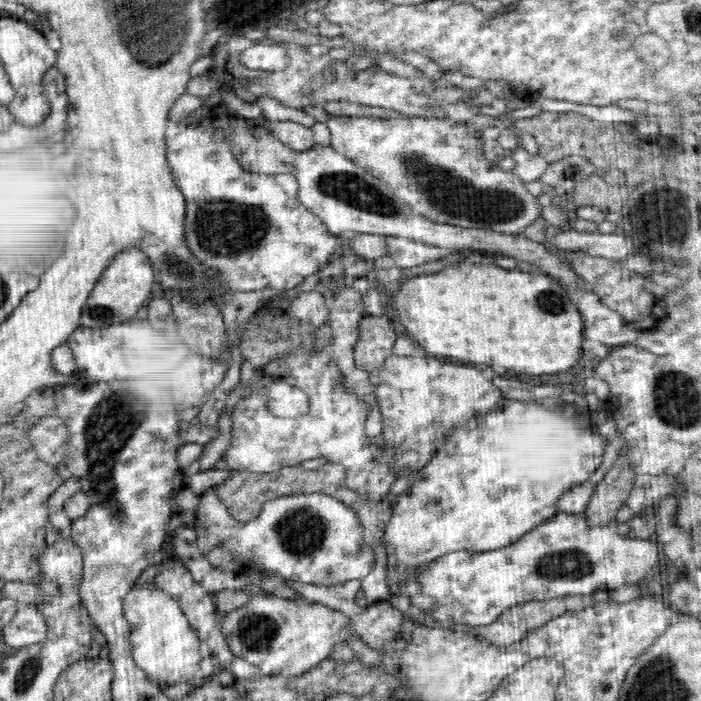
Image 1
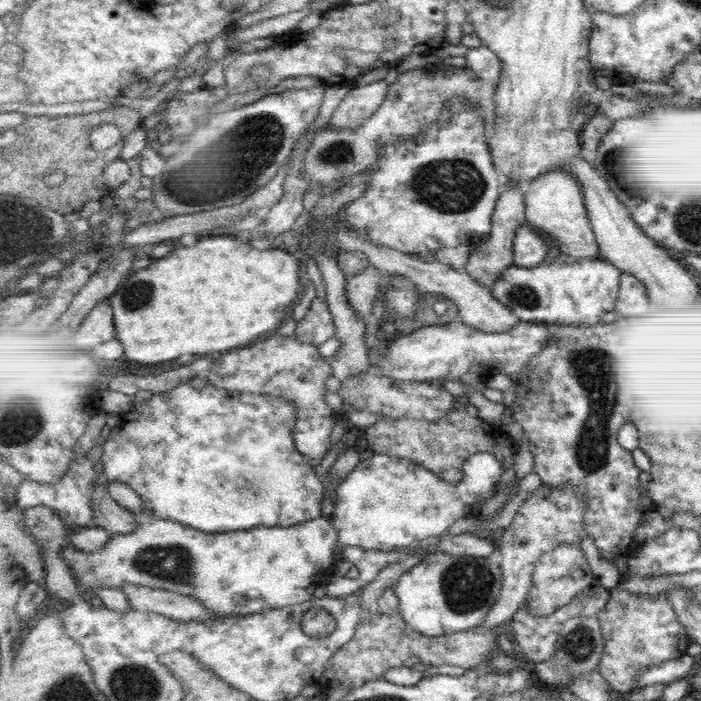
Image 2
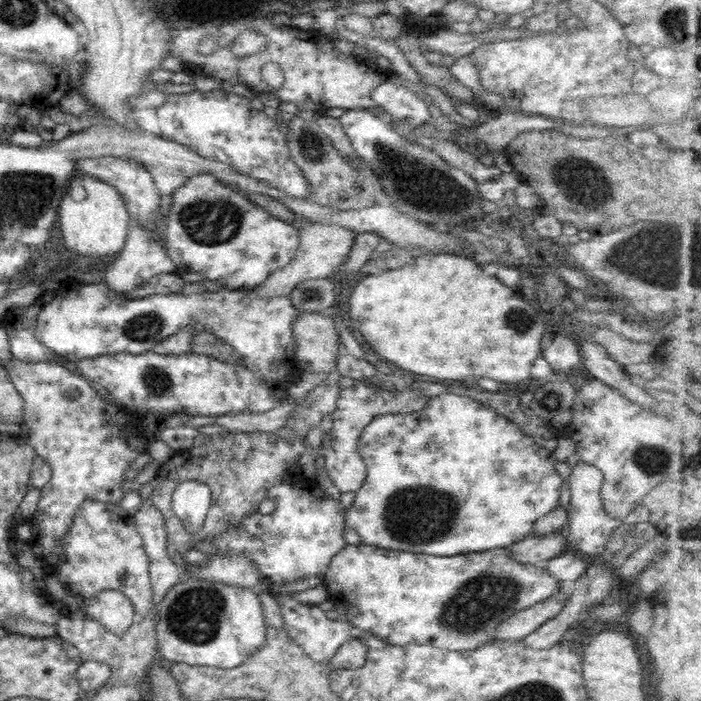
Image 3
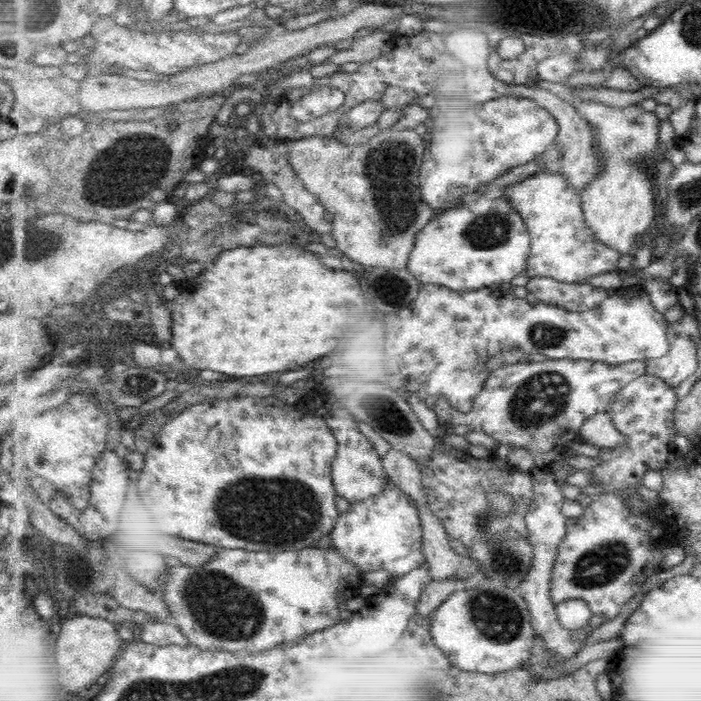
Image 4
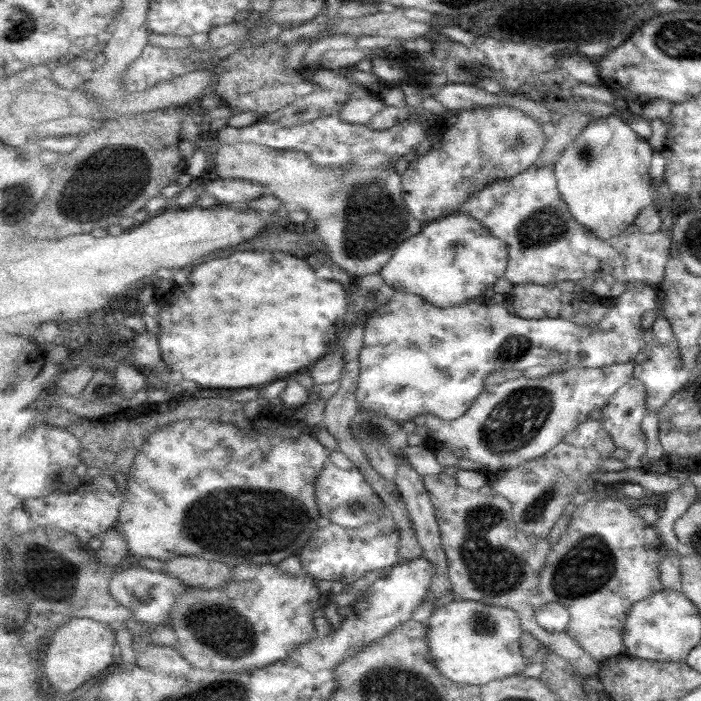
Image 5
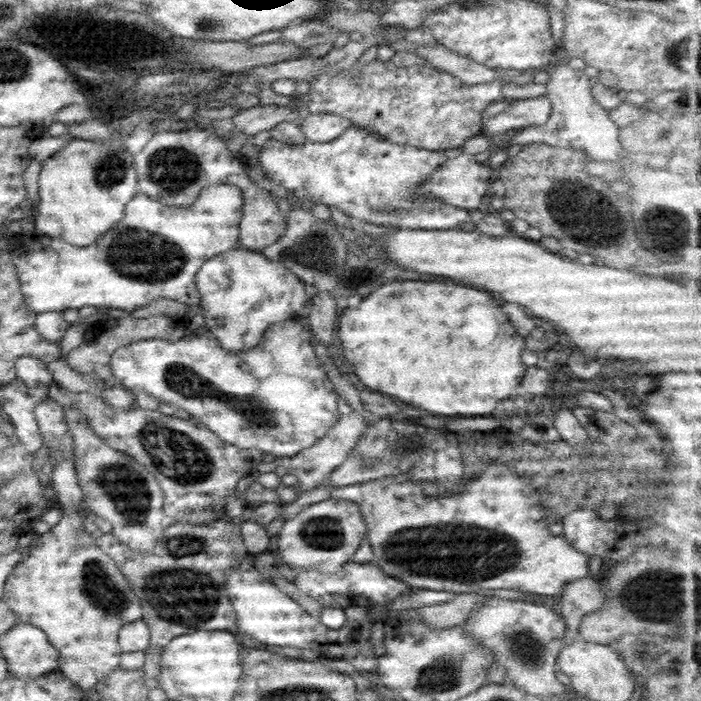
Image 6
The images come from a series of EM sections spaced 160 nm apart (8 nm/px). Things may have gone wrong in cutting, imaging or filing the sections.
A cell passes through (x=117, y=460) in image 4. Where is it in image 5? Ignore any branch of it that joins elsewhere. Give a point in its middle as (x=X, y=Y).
(x=87, y=514)

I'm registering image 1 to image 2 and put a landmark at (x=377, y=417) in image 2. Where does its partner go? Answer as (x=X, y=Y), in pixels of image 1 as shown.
(x=320, y=454)

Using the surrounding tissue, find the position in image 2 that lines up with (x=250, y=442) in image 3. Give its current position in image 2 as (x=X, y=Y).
(x=417, y=412)

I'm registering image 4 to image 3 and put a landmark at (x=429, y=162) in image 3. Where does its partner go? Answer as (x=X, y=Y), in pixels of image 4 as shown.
(x=277, y=158)

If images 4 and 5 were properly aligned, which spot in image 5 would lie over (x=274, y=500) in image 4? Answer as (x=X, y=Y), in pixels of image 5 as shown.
(x=255, y=511)

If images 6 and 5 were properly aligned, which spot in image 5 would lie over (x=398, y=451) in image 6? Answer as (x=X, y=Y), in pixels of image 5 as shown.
(x=290, y=422)

